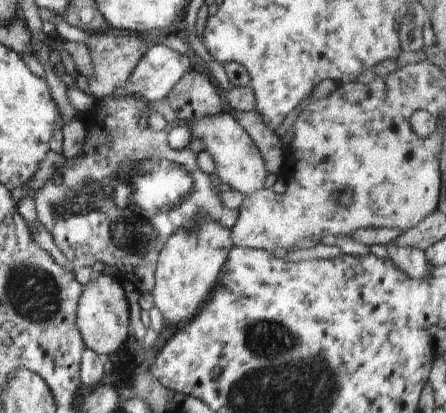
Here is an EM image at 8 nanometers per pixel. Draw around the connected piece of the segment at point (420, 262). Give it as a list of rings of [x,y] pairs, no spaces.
[[[395,243],[387,244],[386,248],[388,258],[397,269],[412,278],[427,277],[429,263],[421,248],[400,246]]]

